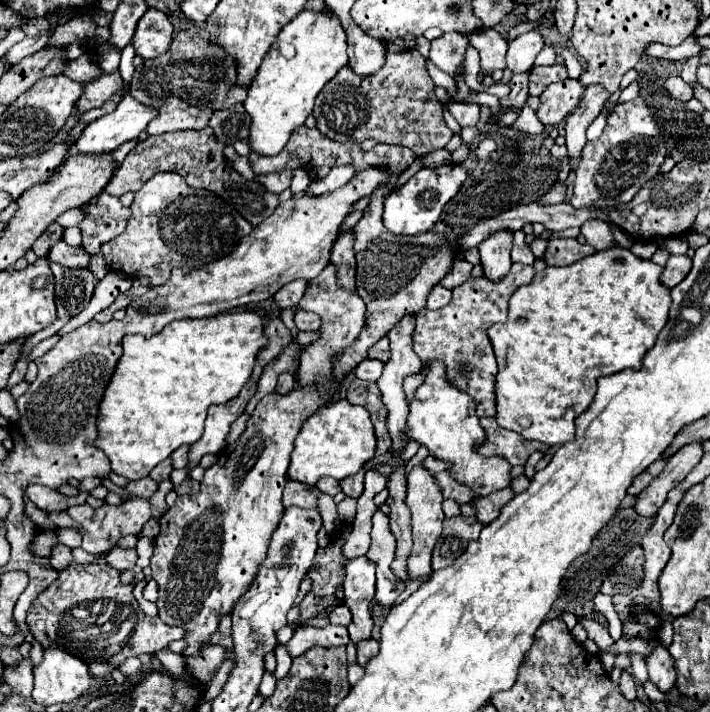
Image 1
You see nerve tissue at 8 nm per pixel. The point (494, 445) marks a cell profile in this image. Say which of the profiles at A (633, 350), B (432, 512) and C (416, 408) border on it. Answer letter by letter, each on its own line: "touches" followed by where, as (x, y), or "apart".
A: touches (516, 432)
B: apart
C: touches (483, 443)

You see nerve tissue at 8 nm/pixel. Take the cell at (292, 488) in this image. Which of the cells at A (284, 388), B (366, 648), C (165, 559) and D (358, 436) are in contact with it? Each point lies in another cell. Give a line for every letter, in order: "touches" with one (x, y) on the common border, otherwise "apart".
A: apart
B: apart
C: touches (282, 494)
D: touches (295, 480)

